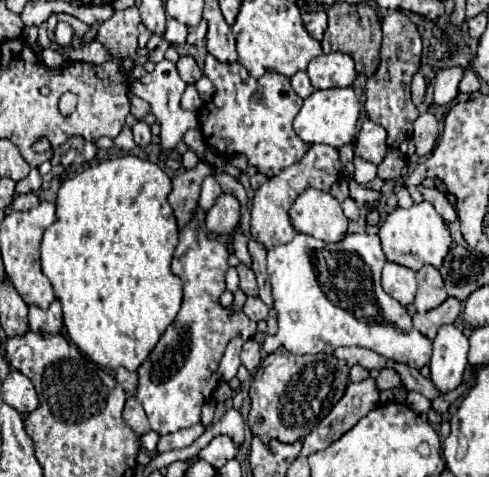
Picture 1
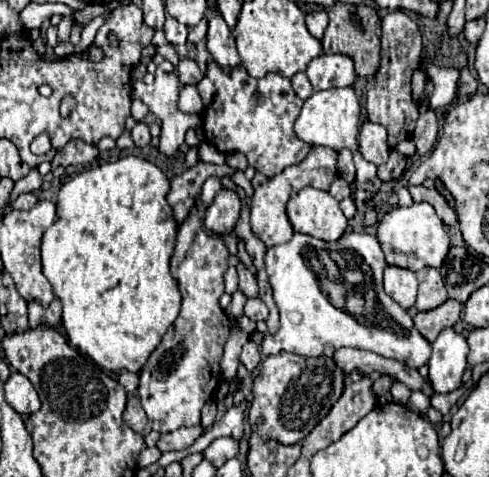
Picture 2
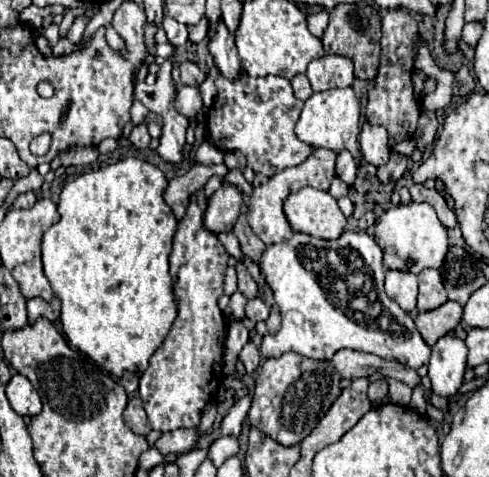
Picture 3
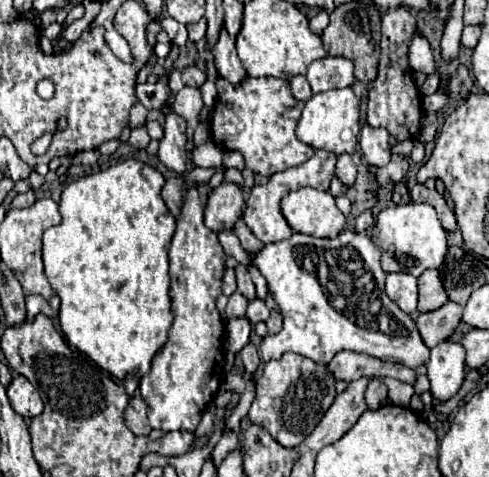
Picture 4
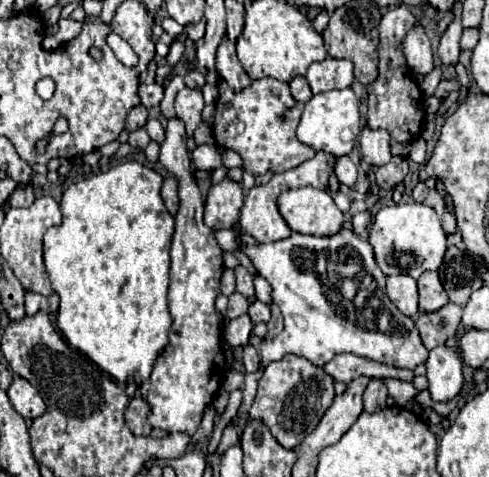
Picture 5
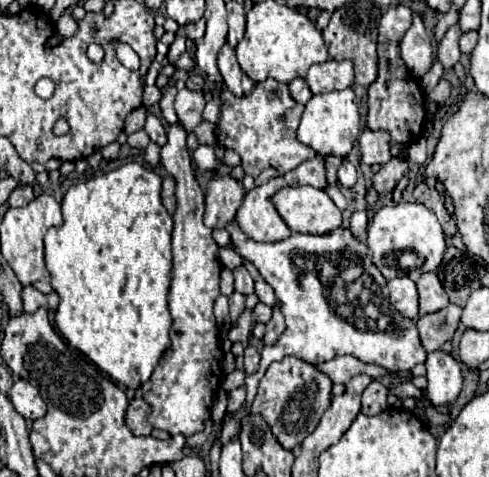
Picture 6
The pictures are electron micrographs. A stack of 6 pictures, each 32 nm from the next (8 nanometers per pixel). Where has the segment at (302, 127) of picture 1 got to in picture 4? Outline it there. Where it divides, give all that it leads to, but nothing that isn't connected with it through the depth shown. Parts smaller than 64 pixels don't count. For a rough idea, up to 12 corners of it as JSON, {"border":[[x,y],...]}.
{"border":[[352,88],[314,94],[296,136],[352,154],[360,102]]}

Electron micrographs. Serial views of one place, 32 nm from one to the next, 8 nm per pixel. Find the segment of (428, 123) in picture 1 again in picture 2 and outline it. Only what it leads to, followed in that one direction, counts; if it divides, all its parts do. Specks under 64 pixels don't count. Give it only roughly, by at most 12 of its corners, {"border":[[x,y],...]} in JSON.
{"border":[[432,110],[420,114],[412,136],[418,154],[426,154],[438,136]]}

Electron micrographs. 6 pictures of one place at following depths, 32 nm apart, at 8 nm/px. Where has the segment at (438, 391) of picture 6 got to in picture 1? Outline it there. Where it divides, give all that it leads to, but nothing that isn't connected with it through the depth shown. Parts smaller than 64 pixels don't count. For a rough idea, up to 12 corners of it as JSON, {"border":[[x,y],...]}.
{"border":[[454,326],[434,338],[430,380],[440,392],[460,386],[468,338]]}

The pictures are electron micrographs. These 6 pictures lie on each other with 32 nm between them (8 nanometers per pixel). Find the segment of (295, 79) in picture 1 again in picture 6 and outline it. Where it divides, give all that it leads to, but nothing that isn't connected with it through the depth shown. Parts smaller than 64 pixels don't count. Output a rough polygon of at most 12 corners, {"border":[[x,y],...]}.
{"border":[[304,78],[290,82],[290,96],[300,104],[312,98]]}

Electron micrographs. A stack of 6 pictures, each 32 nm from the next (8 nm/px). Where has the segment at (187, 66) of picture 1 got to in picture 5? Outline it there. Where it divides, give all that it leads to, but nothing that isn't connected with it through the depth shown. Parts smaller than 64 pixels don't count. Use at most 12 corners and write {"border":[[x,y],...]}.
{"border":[[190,70],[184,76],[188,88],[200,90],[206,78],[198,70]]}

